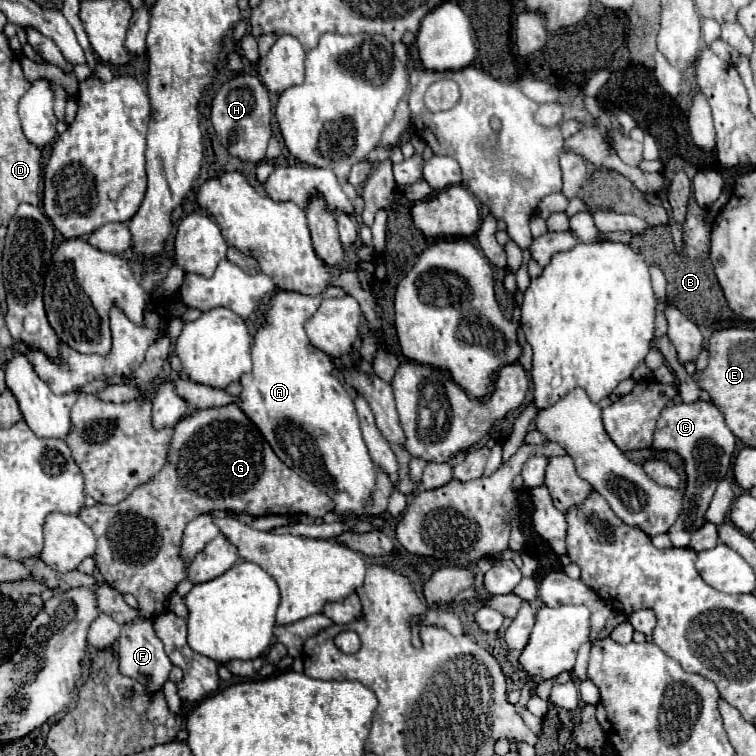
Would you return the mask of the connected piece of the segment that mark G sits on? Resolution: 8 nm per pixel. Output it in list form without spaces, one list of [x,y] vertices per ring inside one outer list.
[[[235,402],[219,408],[205,408],[197,410],[185,418],[181,418],[175,426],[173,442],[169,446],[167,460],[175,460],[175,466],[167,462],[163,470],[149,482],[141,484],[129,494],[123,502],[115,506],[95,504],[91,508],[83,508],[79,518],[95,532],[97,550],[95,550],[95,564],[99,574],[105,578],[109,586],[119,590],[121,594],[133,594],[139,602],[141,616],[153,620],[159,614],[165,614],[167,600],[171,592],[175,592],[177,584],[187,578],[189,562],[179,556],[181,538],[185,526],[203,512],[237,508],[239,512],[247,512],[253,516],[265,514],[307,514],[311,518],[323,518],[325,514],[335,510],[333,500],[321,492],[315,484],[297,476],[289,466],[285,466],[265,438],[257,432],[255,424],[251,424],[251,442],[249,434],[249,418],[239,410]]]

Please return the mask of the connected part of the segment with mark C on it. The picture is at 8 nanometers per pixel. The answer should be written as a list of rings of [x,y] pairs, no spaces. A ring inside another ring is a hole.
[[[697,400],[693,404],[673,404],[667,406],[659,420],[657,420],[657,430],[655,430],[655,440],[653,440],[653,448],[659,450],[675,450],[681,454],[681,458],[685,460],[685,470],[687,470],[687,490],[685,490],[685,498],[683,498],[683,510],[675,522],[675,526],[669,530],[669,538],[673,542],[673,546],[687,546],[693,532],[699,530],[703,526],[703,514],[713,498],[713,492],[719,484],[719,480],[725,478],[729,464],[731,464],[731,456],[735,452],[735,434],[727,428],[725,424],[725,416],[721,412],[721,408],[715,402],[705,402],[705,400]]]

